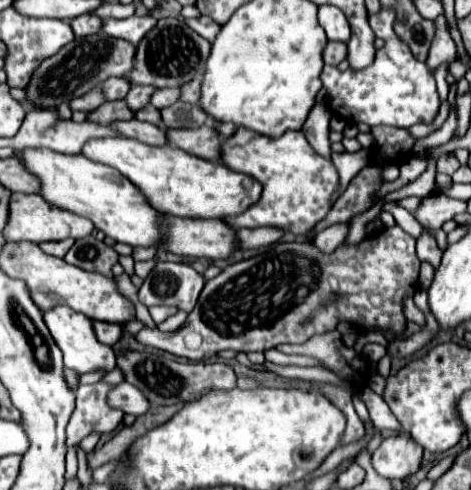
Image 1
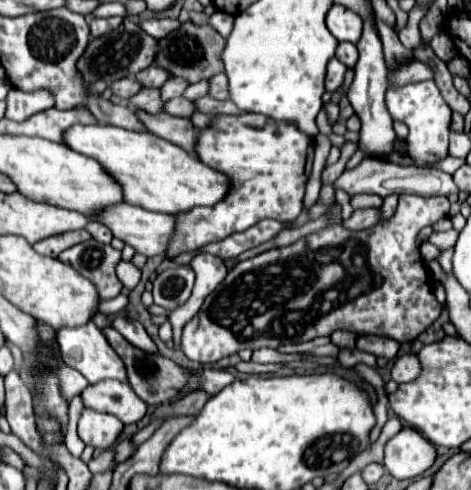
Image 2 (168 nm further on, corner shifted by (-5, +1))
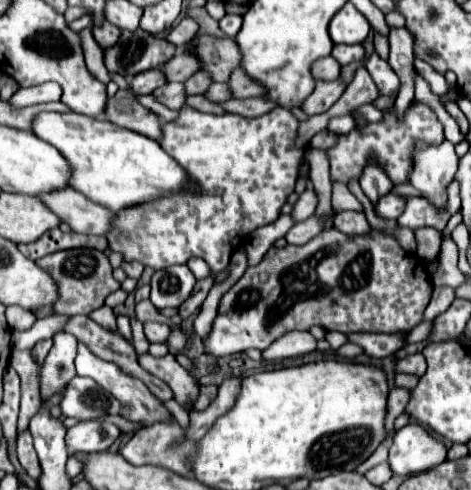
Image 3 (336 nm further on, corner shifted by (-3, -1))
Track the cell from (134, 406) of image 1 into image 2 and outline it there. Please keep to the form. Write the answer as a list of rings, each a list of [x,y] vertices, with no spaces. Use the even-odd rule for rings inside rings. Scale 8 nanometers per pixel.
[[[102,380],[98,384],[90,384],[82,392],[82,400],[84,406],[114,414],[124,424],[136,424],[148,410],[148,406],[134,394],[130,384],[118,380]]]

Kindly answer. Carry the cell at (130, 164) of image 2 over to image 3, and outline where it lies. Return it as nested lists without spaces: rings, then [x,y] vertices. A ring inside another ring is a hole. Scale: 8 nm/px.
[[[40,112],[32,122],[32,132],[44,142],[56,146],[68,164],[72,164],[68,186],[112,212],[156,200],[164,192],[192,188],[184,168],[166,154],[156,140],[120,128],[108,120],[96,120],[74,112]]]

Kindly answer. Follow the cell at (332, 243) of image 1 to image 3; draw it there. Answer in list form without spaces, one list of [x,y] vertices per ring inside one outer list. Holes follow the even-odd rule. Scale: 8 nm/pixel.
[[[390,192],[390,194],[386,194],[386,196],[382,196],[378,200],[378,204],[376,204],[374,210],[376,210],[378,216],[394,218],[396,220],[400,216],[400,212],[404,212],[404,196]]]

